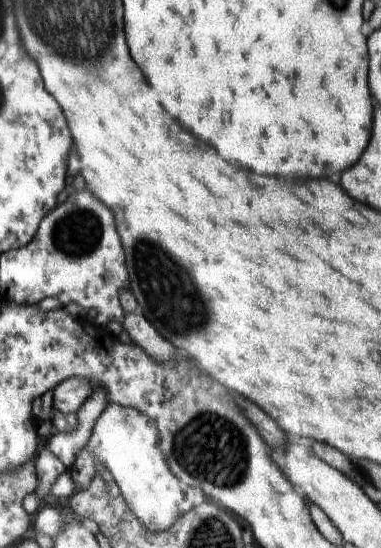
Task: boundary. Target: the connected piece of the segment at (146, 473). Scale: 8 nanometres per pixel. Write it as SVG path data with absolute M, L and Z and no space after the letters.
M115 402L108 403L101 415L95 420L85 447L77 454L75 461L67 471L70 471L71 479L75 484L77 483L82 490L86 490L93 483L96 467L99 464L103 464L106 470L111 472L112 478L118 485L126 504L144 528L154 527L165 532L179 519L182 514L179 505L183 503L185 497L181 486L179 486L179 478L167 465L160 444L159 428L152 417L129 406L122 406Z

